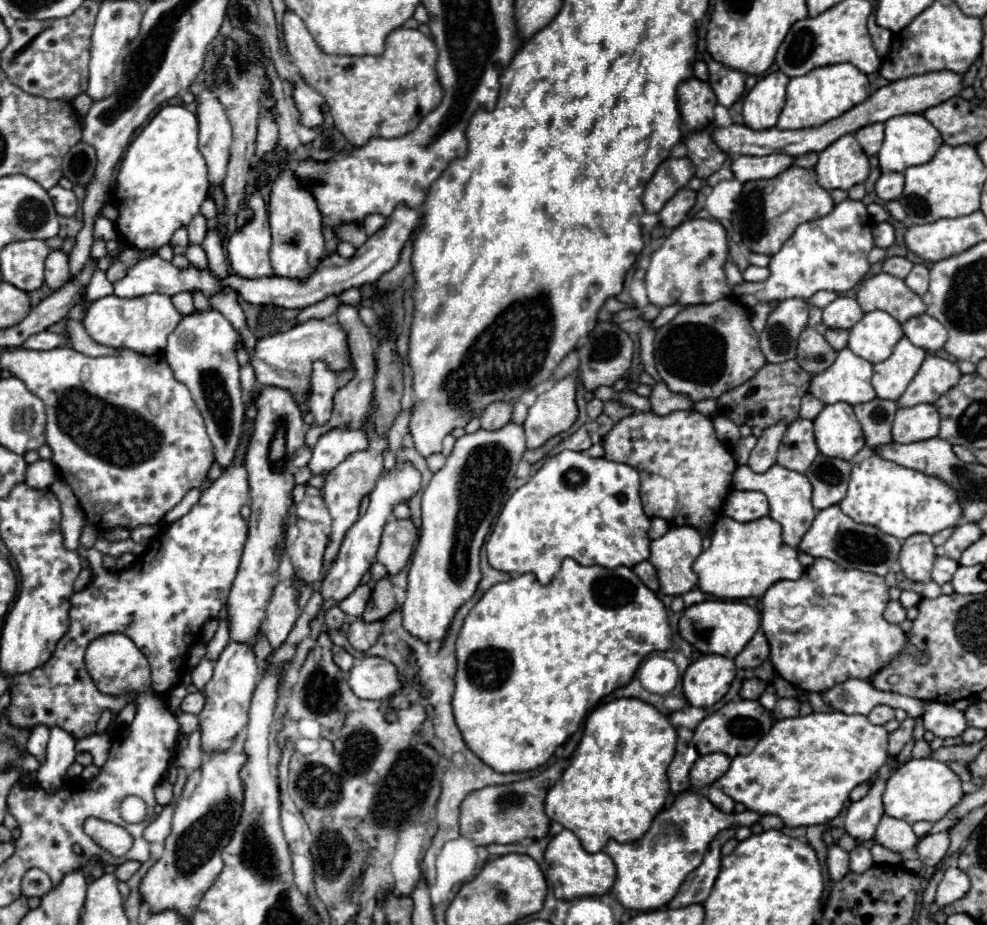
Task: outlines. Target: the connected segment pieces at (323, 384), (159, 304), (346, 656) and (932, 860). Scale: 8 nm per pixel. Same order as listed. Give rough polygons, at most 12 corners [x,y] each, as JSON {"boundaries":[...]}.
{"boundaries":[[[322,361],[312,371],[308,407],[318,425],[332,413],[334,393],[354,367],[332,373]],[[168,295],[102,297],[82,321],[100,345],[164,351],[180,321]],[[348,651],[334,655],[334,663],[342,671],[354,667],[354,657]],[[948,833],[924,835],[916,845],[924,867],[938,867],[948,853]]]}

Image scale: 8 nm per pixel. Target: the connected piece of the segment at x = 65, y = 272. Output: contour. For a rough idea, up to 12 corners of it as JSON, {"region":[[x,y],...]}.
{"region":[[52,251],[46,259],[46,285],[60,289],[70,279],[68,257]]}

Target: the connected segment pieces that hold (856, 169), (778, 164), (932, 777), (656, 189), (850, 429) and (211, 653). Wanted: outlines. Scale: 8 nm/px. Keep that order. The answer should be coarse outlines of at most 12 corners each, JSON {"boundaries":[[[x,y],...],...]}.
{"boundaries":[[[854,135],[824,149],[820,187],[850,189],[870,175]],[[784,153],[732,159],[734,179],[772,179],[794,159]],[[910,759],[882,797],[890,817],[940,821],[962,799],[942,761]],[[688,157],[664,160],[644,189],[642,203],[658,213],[694,177]],[[850,403],[814,419],[826,457],[850,461],[864,435]],[[222,619],[206,643],[206,659],[216,661],[228,645],[228,623]]]}

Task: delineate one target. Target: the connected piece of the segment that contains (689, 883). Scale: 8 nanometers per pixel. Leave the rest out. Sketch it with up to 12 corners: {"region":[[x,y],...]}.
{"region":[[714,841],[680,885],[670,909],[704,903],[720,873],[720,841]]}

